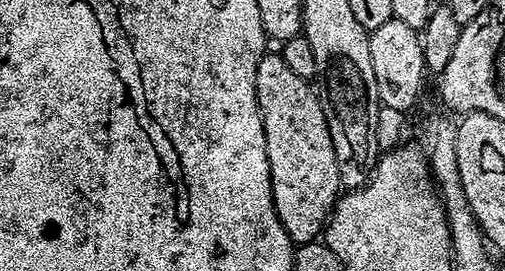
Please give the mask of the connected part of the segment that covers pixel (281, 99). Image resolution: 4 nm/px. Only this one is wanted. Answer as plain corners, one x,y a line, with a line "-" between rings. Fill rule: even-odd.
277,52
262,54
255,84
267,144
273,207
294,244
318,241
343,190
320,97
314,87
309,87
312,85
287,68

